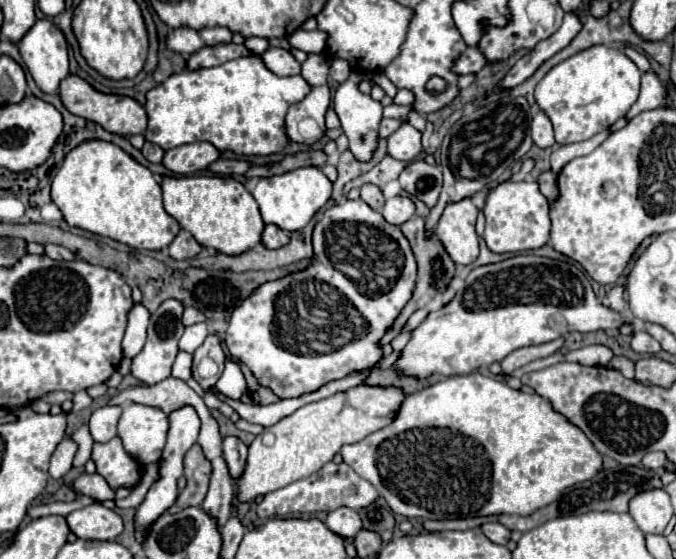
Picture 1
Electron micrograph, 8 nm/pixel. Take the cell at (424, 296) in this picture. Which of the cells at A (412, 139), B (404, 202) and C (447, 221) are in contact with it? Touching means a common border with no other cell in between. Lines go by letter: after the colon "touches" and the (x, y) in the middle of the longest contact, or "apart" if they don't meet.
A: apart
B: touches (407, 220)
C: touches (445, 249)

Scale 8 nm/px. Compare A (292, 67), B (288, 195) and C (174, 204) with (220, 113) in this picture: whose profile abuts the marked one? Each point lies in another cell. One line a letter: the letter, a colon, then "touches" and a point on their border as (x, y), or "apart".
A: touches (274, 72)
B: apart
C: apart

